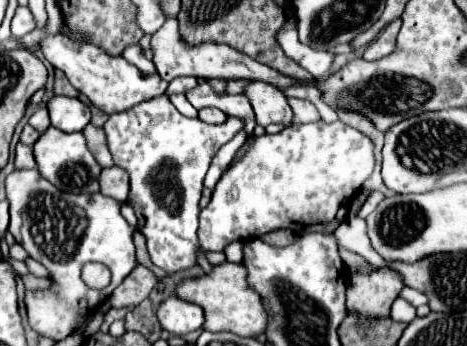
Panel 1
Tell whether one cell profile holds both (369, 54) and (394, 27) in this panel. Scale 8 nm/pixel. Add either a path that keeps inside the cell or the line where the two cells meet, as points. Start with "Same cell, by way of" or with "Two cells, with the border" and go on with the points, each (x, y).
Same cell, by way of (381, 41)

